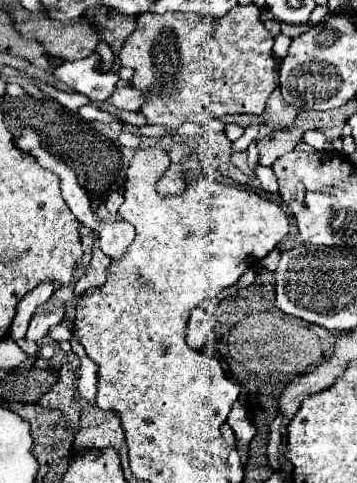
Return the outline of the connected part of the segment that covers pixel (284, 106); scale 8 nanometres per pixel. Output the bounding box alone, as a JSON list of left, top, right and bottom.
[220,81,298,129]

